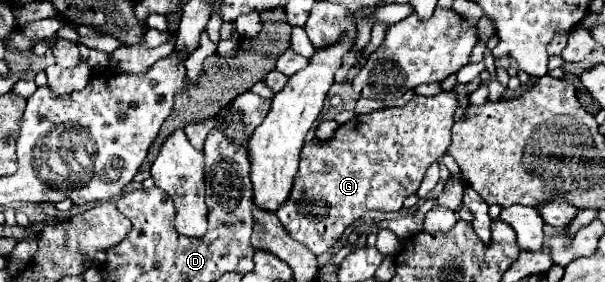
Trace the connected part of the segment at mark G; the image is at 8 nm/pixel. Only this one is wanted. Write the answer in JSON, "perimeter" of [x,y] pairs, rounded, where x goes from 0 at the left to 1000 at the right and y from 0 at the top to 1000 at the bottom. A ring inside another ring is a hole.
{"perimeter":[[[750,323],[717,344],[684,337],[668,379],[585,408],[542,500],[506,500],[479,706],[460,741],[476,833],[493,833],[519,904],[532,904],[602,755],[661,748],[668,706],[691,677],[704,599],[737,543],[754,379]]]}

